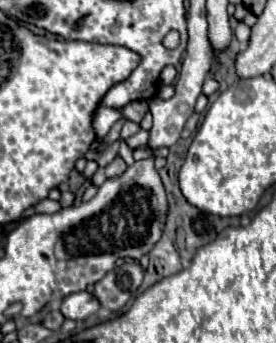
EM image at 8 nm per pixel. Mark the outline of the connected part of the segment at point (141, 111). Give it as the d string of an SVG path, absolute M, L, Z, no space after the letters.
M145 100L129 102L129 104L123 108L123 118L139 124L139 122L141 122L141 118L145 116L145 112L147 112L147 102L145 102Z

